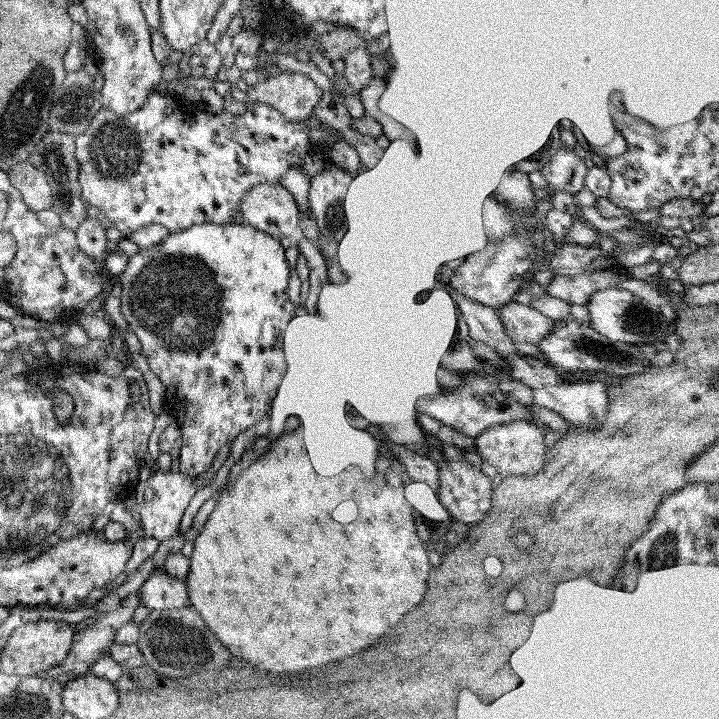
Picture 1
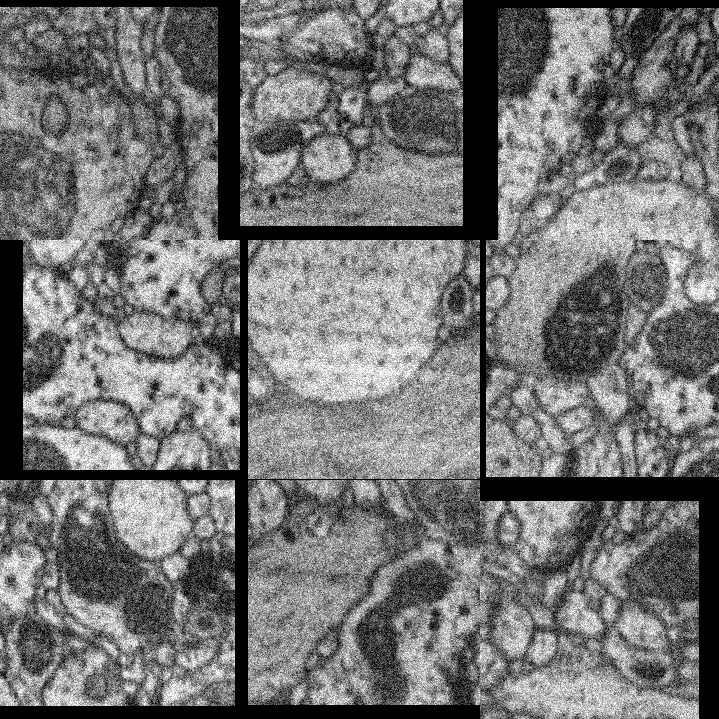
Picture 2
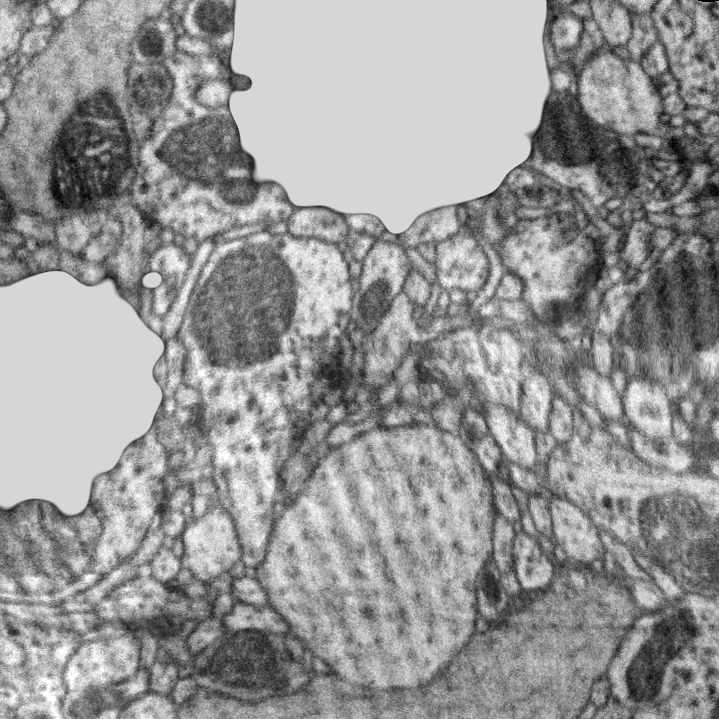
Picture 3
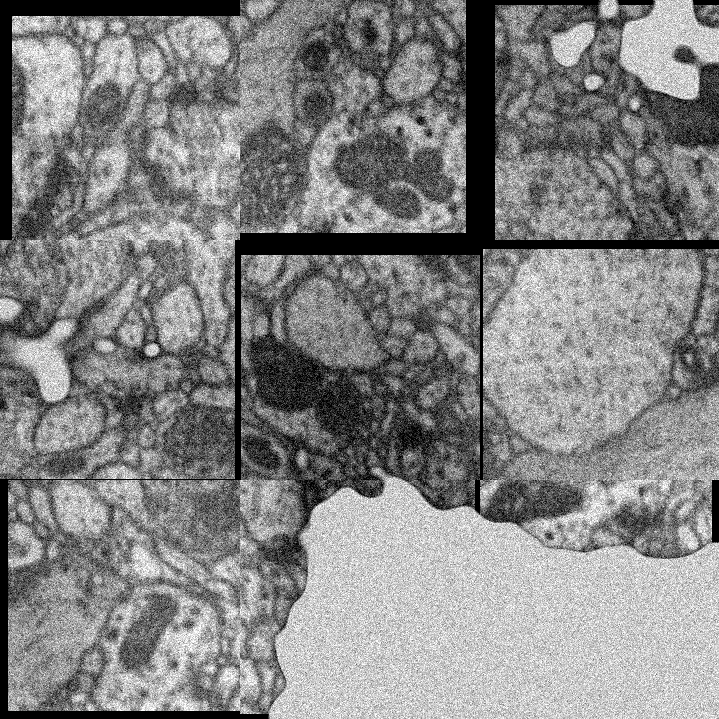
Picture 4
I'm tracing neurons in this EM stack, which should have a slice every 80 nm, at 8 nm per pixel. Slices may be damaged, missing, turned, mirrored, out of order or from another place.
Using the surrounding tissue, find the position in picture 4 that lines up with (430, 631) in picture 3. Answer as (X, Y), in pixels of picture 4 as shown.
(620, 396)

